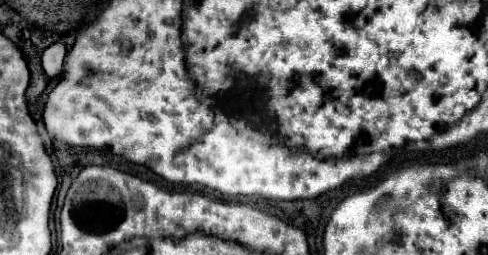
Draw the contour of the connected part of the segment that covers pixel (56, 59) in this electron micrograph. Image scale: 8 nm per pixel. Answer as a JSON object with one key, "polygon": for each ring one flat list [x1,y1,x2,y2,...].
{"polygon":[[54,42,54,44,50,44,44,50,44,54,42,54,42,68,48,74,48,78,56,78,60,74,64,56,66,56,66,44,64,42]]}

